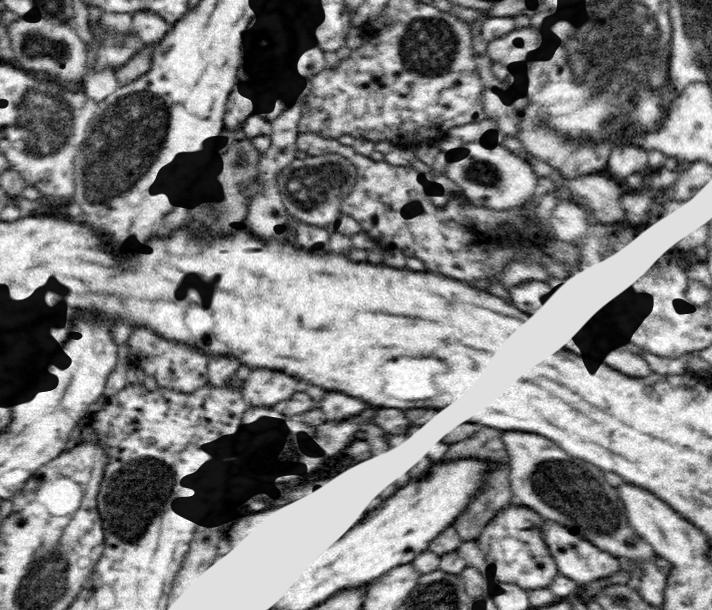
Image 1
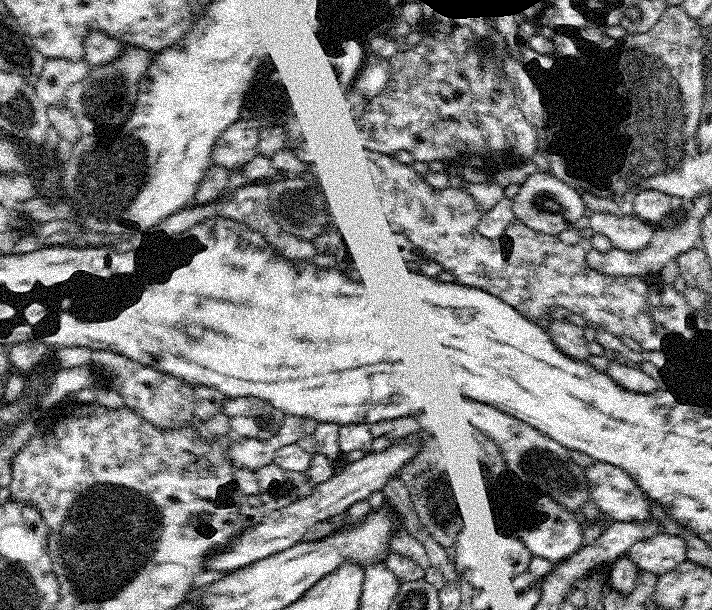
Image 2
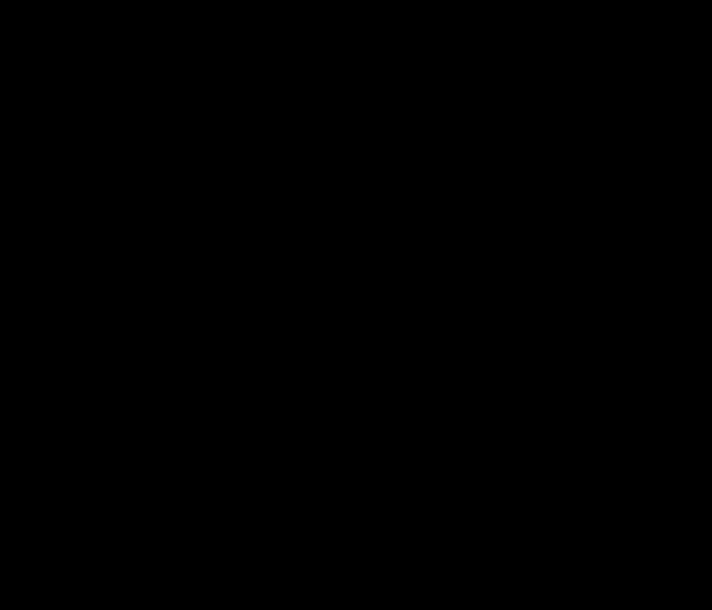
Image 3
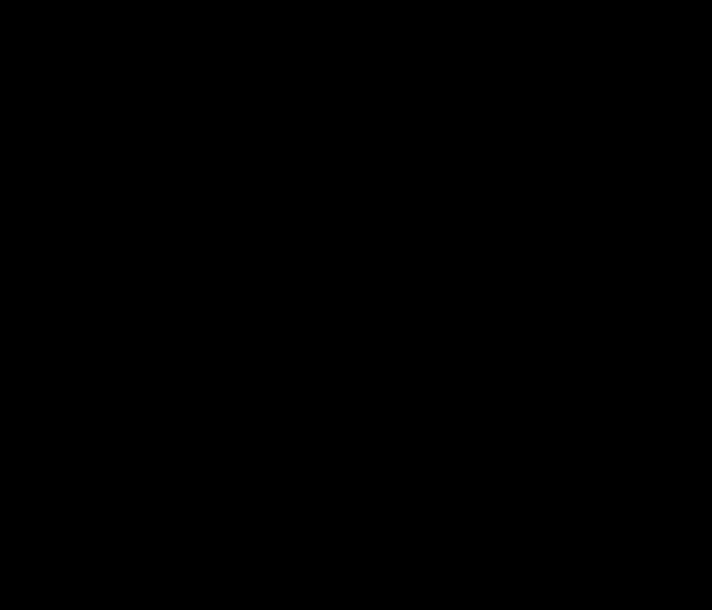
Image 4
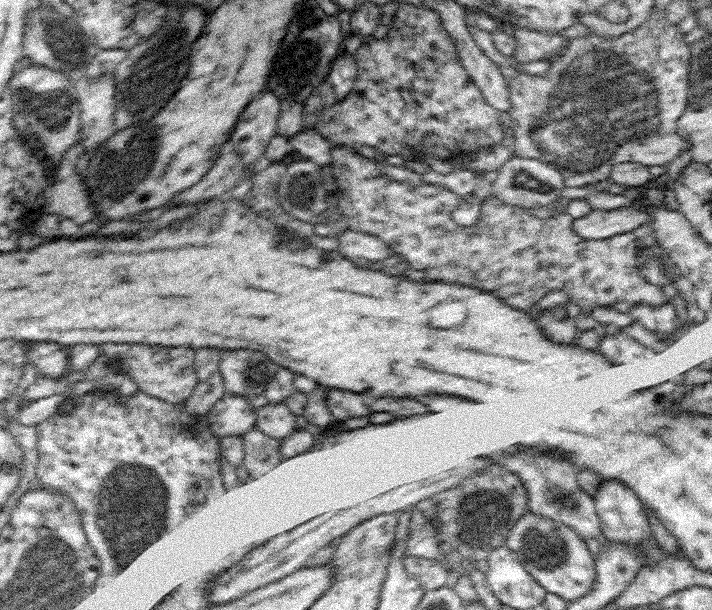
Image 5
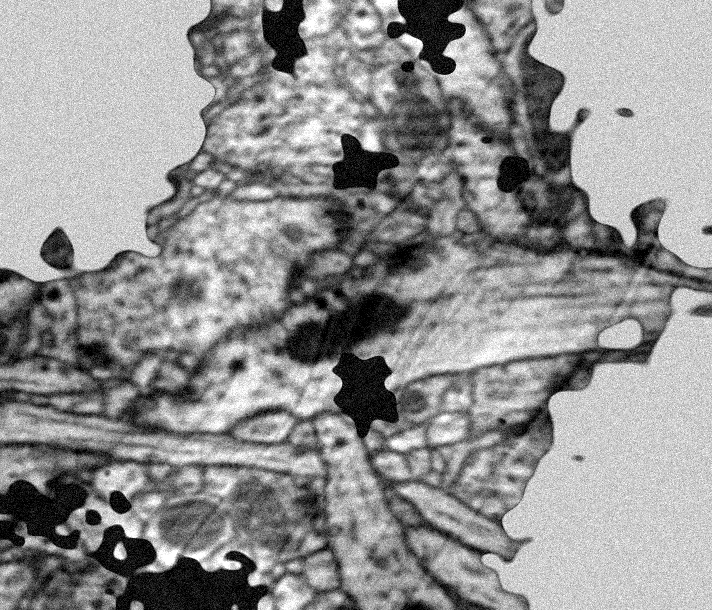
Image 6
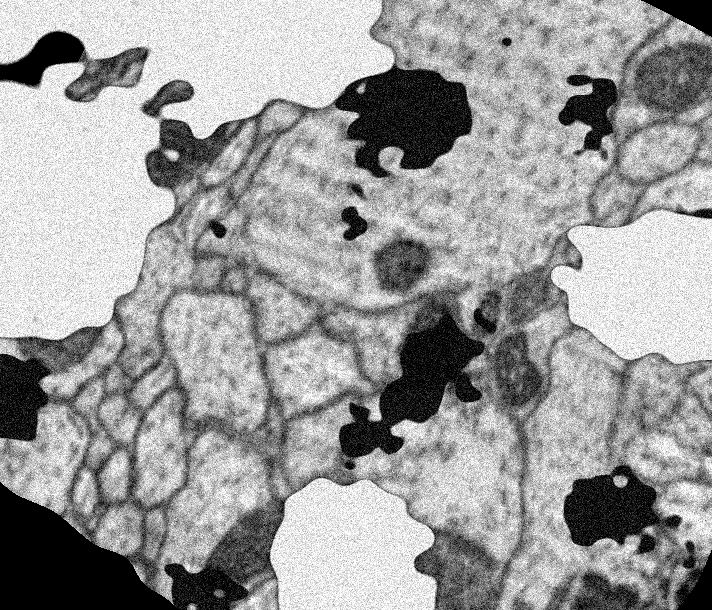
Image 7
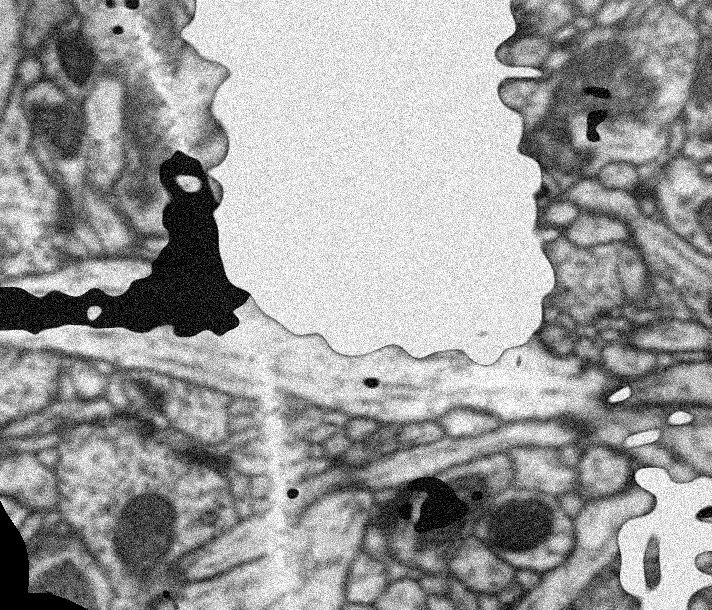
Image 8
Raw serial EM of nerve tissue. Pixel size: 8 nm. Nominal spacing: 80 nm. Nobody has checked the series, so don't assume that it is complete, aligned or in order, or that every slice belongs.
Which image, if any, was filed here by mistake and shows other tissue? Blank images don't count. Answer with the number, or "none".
7

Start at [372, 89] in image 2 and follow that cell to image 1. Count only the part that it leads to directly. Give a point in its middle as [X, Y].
[308, 60]

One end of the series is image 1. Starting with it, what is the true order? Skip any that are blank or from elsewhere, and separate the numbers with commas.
1, 2, 5, 8, 6

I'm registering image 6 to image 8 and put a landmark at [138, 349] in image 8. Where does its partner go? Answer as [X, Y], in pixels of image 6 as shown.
[584, 332]

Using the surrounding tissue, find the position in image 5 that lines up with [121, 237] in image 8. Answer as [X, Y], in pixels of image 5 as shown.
[96, 218]

